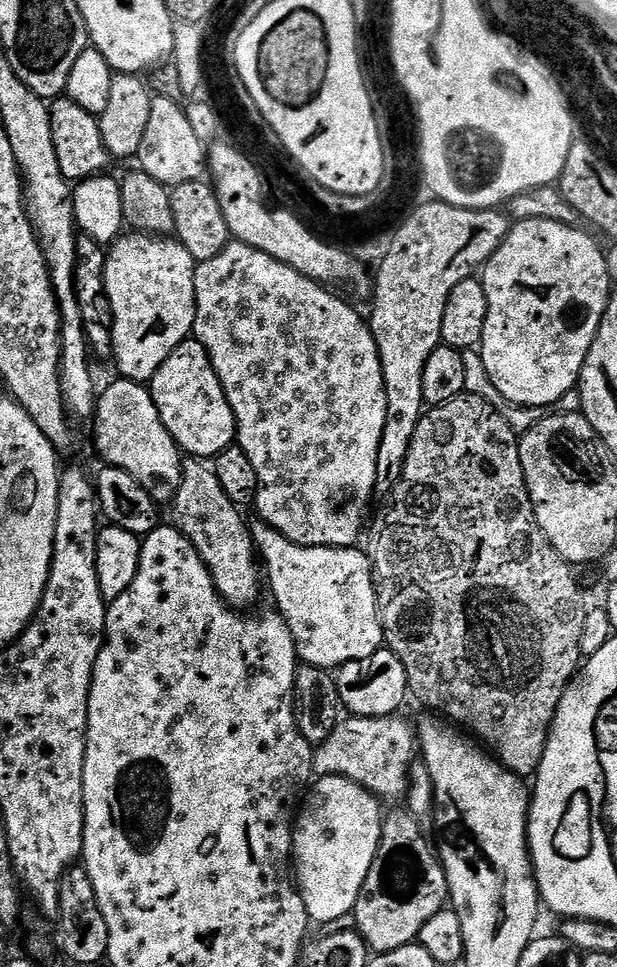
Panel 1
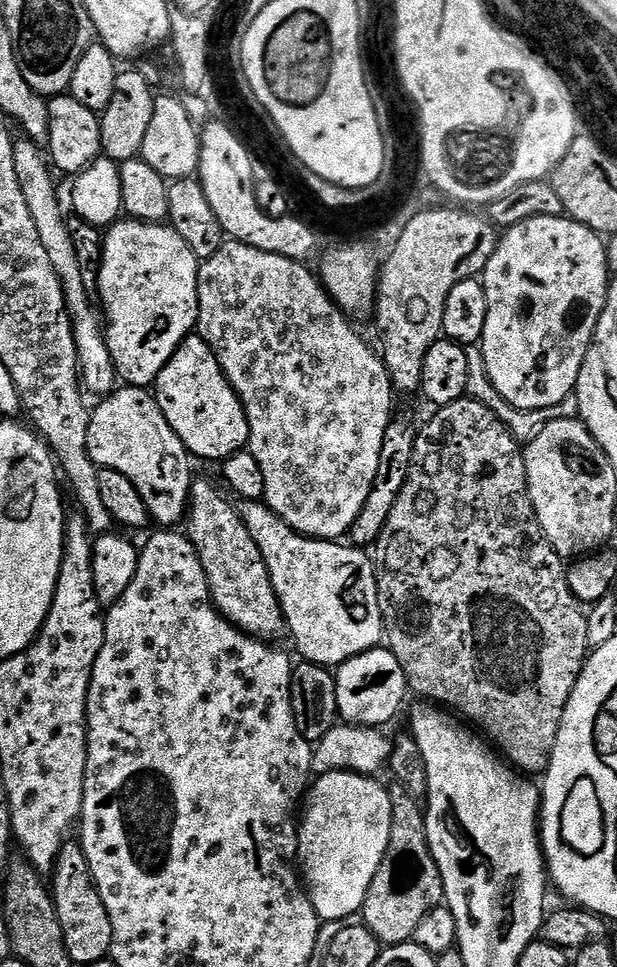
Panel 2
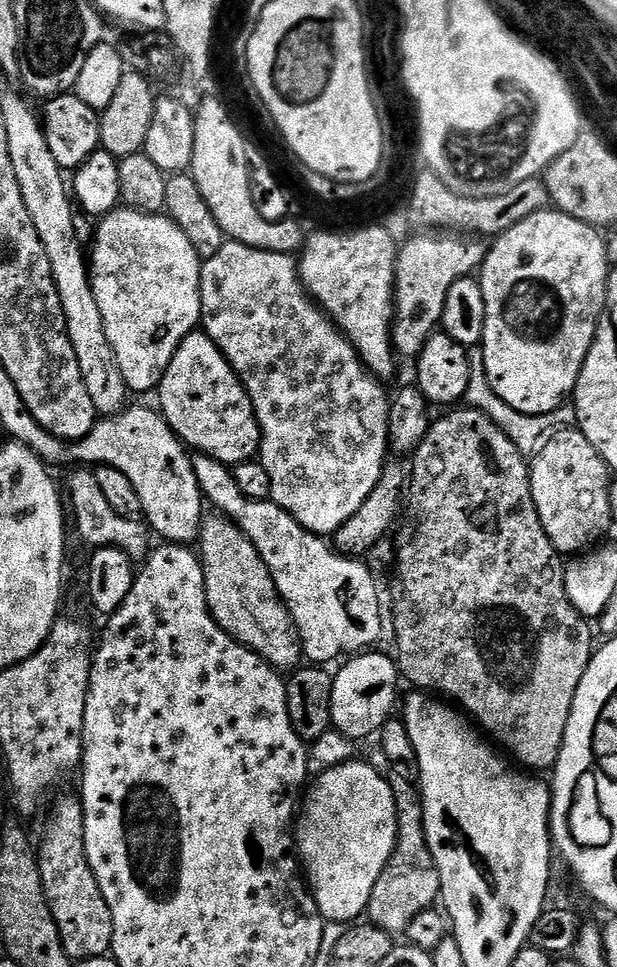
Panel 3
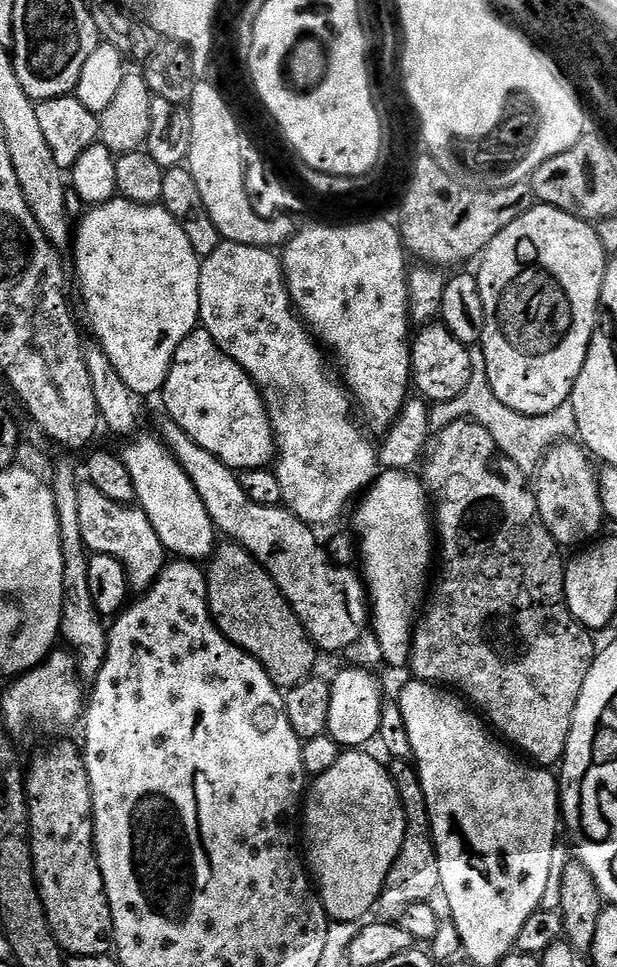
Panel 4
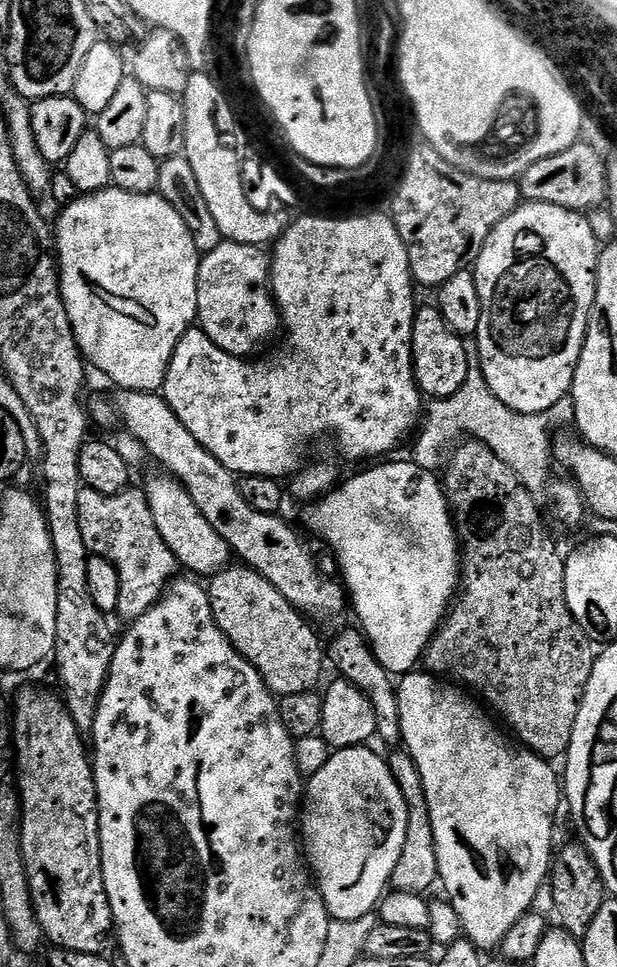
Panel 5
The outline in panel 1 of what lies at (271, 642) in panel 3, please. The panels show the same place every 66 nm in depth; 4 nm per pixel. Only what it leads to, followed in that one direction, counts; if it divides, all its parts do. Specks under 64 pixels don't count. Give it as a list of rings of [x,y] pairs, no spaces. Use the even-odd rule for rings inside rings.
[[[187,457],[182,464],[181,484],[175,494],[170,509],[172,509],[173,525],[180,529],[185,537],[198,550],[199,557],[208,568],[215,588],[229,607],[246,610],[248,606],[257,602],[262,588],[262,572],[258,563],[258,554],[252,538],[251,527],[245,522],[239,505],[230,501],[226,490],[217,478],[215,469],[197,457]]]

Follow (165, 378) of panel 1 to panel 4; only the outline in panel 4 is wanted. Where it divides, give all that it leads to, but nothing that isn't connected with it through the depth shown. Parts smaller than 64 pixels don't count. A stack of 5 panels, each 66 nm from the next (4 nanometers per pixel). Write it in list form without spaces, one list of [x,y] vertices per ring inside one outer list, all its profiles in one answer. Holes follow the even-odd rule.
[[[197,327],[178,346],[162,389],[167,419],[173,420],[202,450],[210,450],[227,468],[266,468],[273,463],[276,439],[272,437],[272,423],[268,417],[268,405],[252,379],[210,338],[204,327]]]

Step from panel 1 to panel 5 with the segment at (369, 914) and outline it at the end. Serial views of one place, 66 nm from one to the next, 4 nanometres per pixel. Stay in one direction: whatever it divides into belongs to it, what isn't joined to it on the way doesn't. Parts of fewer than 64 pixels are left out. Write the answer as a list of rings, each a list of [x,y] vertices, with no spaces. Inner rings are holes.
[[[389,751],[386,759],[390,766],[390,774],[394,774],[394,782],[398,782],[398,790],[402,790],[402,798],[406,802],[408,811],[406,843],[402,845],[402,858],[398,858],[398,866],[394,866],[391,887],[398,892],[428,894],[432,887],[437,887],[440,871],[438,870],[438,850],[434,842],[434,822],[430,818],[430,806],[426,802],[426,786],[422,782],[422,774],[414,758],[408,751]]]

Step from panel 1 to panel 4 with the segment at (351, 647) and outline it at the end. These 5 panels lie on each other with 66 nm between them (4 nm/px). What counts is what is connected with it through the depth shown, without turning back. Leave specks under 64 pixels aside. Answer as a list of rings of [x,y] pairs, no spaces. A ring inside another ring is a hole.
[[[165,419],[163,423],[158,430],[158,436],[172,452],[173,458],[181,464],[182,470],[194,484],[194,489],[198,490],[217,533],[235,544],[240,544],[268,571],[316,648],[321,653],[340,652],[343,648],[358,643],[363,638],[364,631],[367,633],[370,628],[370,601],[363,579],[357,573],[355,576],[351,567],[336,567],[332,564],[325,545],[316,541],[316,536],[312,533],[315,531],[303,520],[283,506],[258,506],[258,502],[250,502],[250,498],[246,498],[246,493],[242,490],[239,475],[233,469],[227,468],[218,458],[214,458],[210,450],[202,450],[202,446],[198,446],[198,442],[188,437],[173,420]]]

